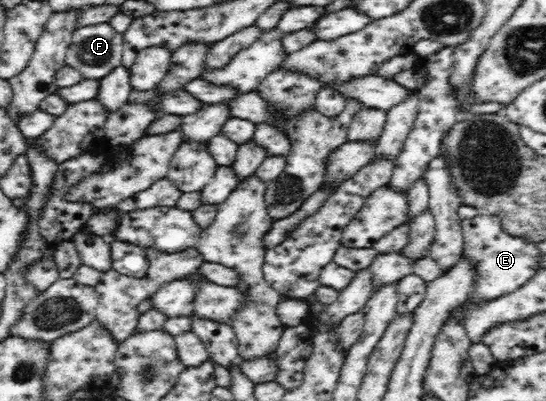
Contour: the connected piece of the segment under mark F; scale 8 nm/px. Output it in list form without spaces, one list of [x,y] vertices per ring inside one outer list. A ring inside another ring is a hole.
[[[108,22],[75,29],[66,50],[65,64],[80,72],[83,78],[99,81],[122,64],[123,41],[122,33],[115,31]]]

